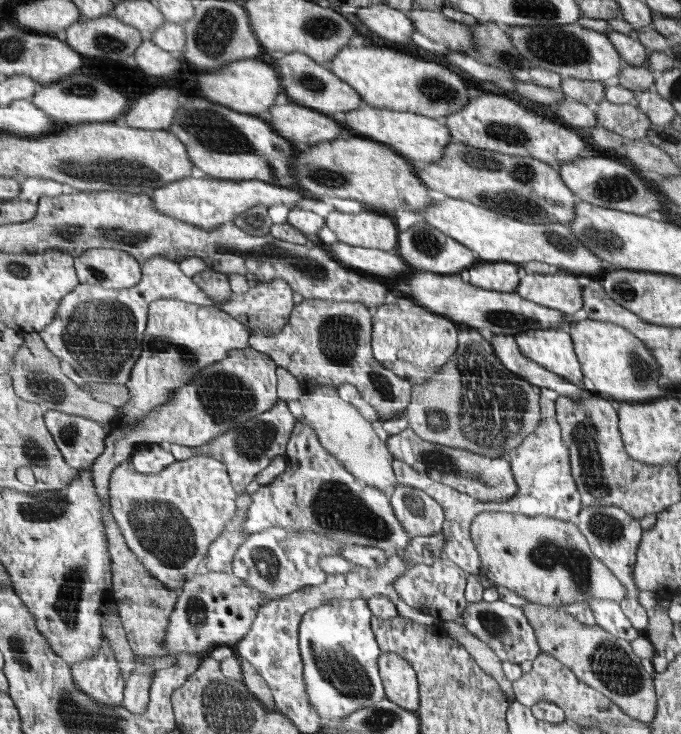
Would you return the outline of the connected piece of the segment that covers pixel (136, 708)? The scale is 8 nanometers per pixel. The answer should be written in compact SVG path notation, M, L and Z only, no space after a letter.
M139 664L126 680L123 706L132 714L146 714L149 707L150 690L156 671L145 664Z

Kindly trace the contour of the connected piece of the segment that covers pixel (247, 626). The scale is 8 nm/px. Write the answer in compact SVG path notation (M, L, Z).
M201 572L198 578L193 578L183 586L183 593L180 594L175 610L171 614L171 622L167 628L167 647L171 654L199 653L208 655L215 647L231 645L235 646L243 640L251 630L259 610L268 603L267 597L257 588L245 585L245 580L239 579L234 573L209 573Z

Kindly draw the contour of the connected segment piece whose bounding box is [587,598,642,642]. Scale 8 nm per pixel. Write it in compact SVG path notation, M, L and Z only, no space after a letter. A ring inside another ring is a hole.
M593 598L589 599L587 603L591 606L591 610L595 612L596 625L605 628L613 636L633 642L637 636L642 634L633 626L633 622L625 614L620 602L613 599Z

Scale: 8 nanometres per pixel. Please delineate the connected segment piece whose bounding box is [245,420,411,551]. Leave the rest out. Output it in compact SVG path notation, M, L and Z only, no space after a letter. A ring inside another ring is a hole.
M302 420L295 423L286 450L285 472L252 494L253 503L245 513L247 535L281 526L291 532L317 532L335 542L375 546L385 551L409 548L411 536L395 515L389 494L362 483L322 446L313 427Z

